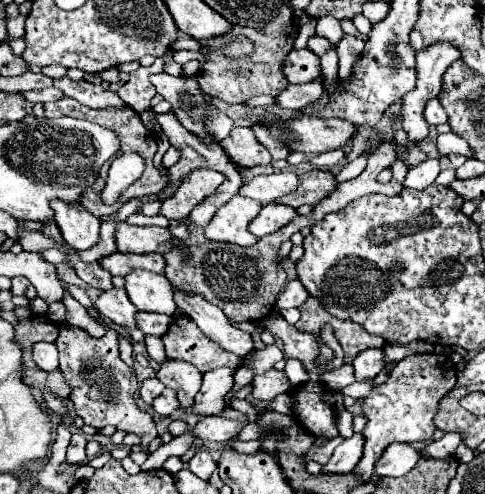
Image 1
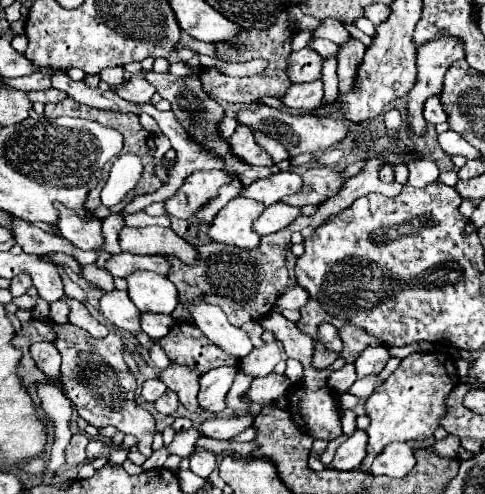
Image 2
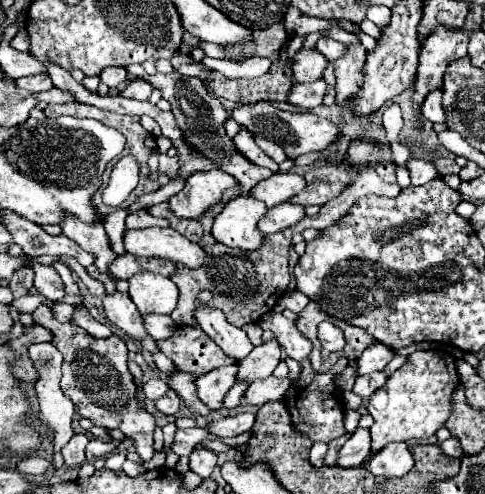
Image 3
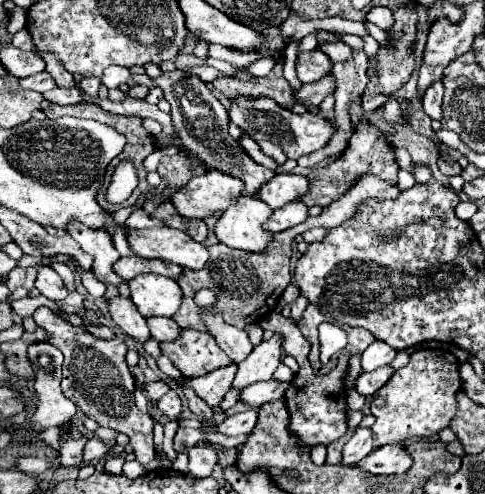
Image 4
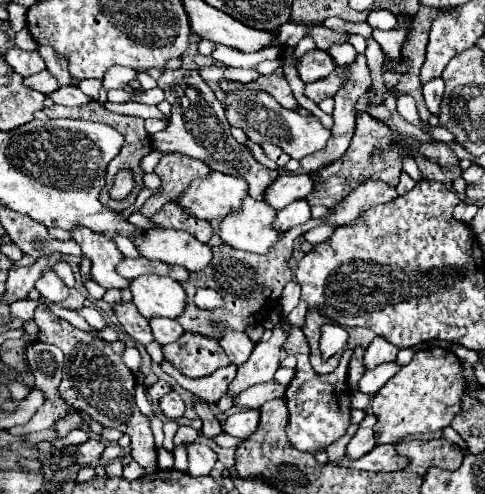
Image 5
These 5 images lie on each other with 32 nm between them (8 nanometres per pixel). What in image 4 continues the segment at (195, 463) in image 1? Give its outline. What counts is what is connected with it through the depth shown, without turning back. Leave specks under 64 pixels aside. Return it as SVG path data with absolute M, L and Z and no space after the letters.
M196 444L196 446L188 448L188 458L190 458L190 474L194 474L198 478L210 476L214 464L218 462L214 448L210 448L206 444Z

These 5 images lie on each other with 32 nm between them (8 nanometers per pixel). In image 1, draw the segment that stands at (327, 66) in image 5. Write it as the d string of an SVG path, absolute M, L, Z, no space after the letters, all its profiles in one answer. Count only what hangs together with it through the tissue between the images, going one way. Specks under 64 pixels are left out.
M292 50L284 62L284 74L292 84L312 82L320 78L320 58L310 50Z

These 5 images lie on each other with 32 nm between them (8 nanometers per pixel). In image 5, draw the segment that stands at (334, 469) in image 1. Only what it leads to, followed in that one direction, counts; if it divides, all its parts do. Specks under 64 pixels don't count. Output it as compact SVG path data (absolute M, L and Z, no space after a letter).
M360 428L356 432L356 436L350 440L348 448L346 448L346 456L348 458L360 458L366 452L370 452L376 446L376 436L372 428Z

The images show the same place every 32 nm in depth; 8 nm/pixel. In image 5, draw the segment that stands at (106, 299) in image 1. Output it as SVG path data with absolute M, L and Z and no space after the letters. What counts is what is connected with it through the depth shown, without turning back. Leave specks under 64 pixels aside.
M122 302L120 306L114 306L114 312L118 314L118 322L132 336L132 340L136 340L142 346L148 346L154 342L148 320L144 320L144 316L140 316L140 312L134 304Z

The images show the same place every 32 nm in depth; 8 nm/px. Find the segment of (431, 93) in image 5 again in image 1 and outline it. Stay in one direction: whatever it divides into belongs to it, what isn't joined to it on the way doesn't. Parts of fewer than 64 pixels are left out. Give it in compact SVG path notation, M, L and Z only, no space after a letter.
M432 98L432 100L426 104L424 116L426 116L426 122L428 122L428 124L434 124L434 126L446 122L446 112L444 112L442 104L438 102L438 98Z

